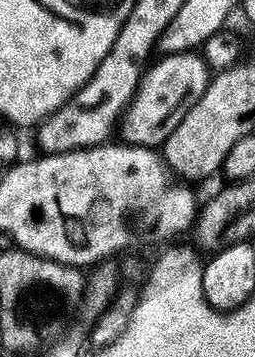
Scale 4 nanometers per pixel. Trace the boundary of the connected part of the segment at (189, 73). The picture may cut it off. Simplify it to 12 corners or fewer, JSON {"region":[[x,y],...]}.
{"region":[[197,52],[163,56],[120,121],[127,146],[161,148],[212,80]]}

